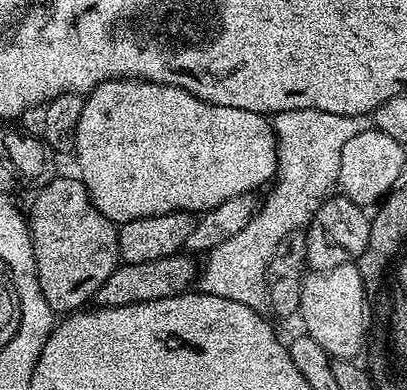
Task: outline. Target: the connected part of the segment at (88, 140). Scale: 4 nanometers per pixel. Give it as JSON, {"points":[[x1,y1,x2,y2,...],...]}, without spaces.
{"points":[[106,79,97,85,84,98,81,109,81,121,77,121,77,133,73,156,79,162,78,178,83,180,85,189,93,201,93,205,113,224,128,223,137,217,153,217,174,211,189,211,202,213,221,205,221,201,229,201,229,197,237,197,241,193,258,192,259,186,270,184,276,178,279,166,279,149,275,141,275,128,269,122,268,116,258,115,245,109,222,107,201,101,193,97,185,89,177,89,164,83,148,83,145,79]]}

